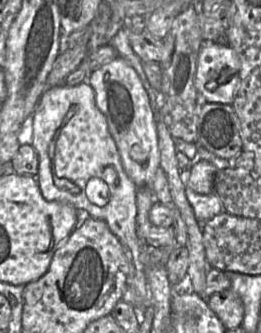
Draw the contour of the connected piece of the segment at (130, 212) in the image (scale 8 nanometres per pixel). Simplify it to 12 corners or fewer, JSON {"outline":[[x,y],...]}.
{"outline":[[89,83],[32,114],[43,198],[104,221],[150,304],[138,187]]}

